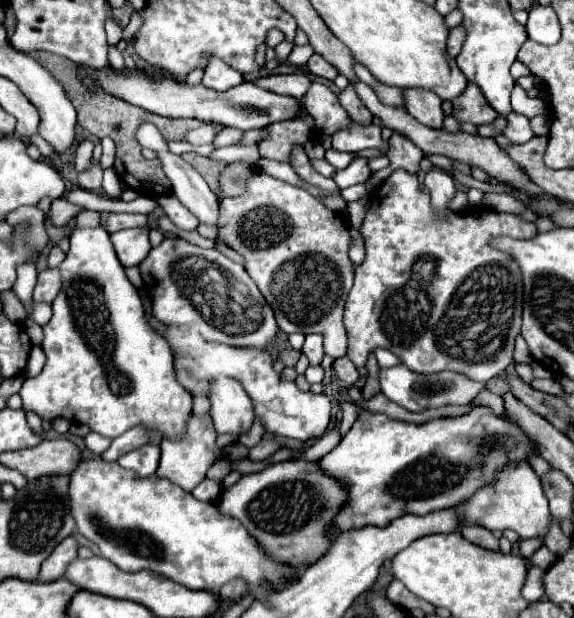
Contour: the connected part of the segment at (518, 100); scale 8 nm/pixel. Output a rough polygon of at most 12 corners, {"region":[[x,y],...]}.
{"region":[[520,85],[512,91],[512,109],[526,117],[548,111],[544,99],[532,99]]}

